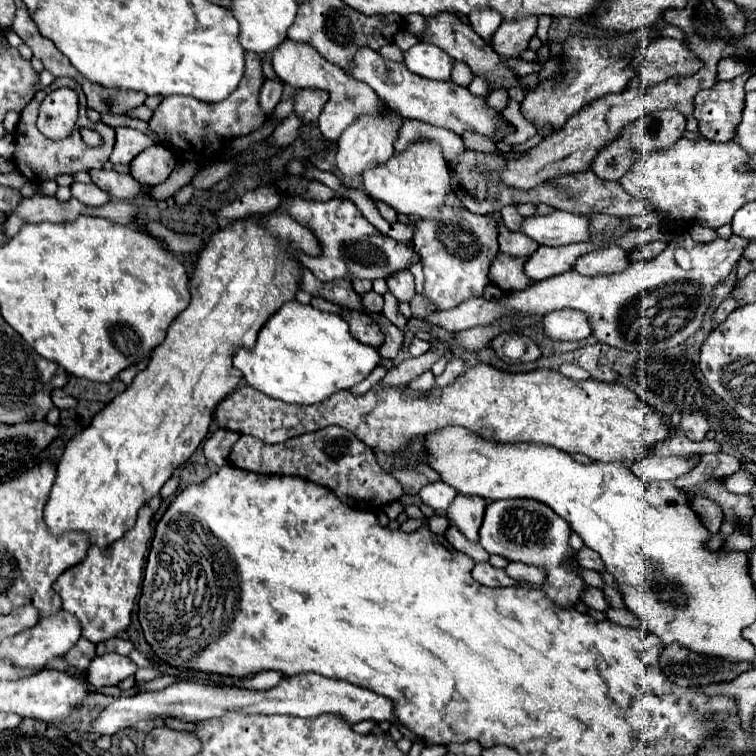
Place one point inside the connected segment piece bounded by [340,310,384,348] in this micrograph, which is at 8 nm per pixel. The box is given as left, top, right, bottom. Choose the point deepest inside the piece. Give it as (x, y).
(362, 327)

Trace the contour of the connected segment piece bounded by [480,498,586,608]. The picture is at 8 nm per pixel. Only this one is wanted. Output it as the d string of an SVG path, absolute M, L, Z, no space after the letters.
M496 500L486 506L484 522L480 528L480 546L488 554L504 556L512 562L524 562L530 566L538 566L546 572L546 582L542 584L542 592L550 602L562 608L574 608L582 600L584 580L580 576L580 564L576 558L576 550L570 548L570 526L562 520L552 508L536 500Z

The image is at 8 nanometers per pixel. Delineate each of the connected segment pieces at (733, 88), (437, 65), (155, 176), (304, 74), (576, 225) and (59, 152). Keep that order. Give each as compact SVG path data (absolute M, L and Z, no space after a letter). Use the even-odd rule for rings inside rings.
M742 74L728 82L716 82L712 88L696 94L694 116L700 134L714 142L732 138L744 108L744 82L752 74Z
M426 42L414 44L410 50L404 52L404 64L408 70L422 78L430 80L450 80L450 70L452 70L452 58Z
M152 144L130 162L132 176L140 184L148 184L148 186L156 186L164 182L174 170L174 166L176 166L174 154L162 144Z
M284 40L274 50L272 66L274 66L276 74L280 76L280 80L294 88L316 88L316 90L326 90L330 94L330 100L326 102L326 106L318 118L318 128L326 140L336 142L340 138L340 134L364 114L368 114L368 116L384 116L386 114L386 106L376 96L376 92L372 92L372 88L368 88L368 84L354 80L342 68L336 68L336 64L330 64L328 60L324 60L308 44L294 44L290 40Z
M554 210L546 216L530 216L524 218L520 224L520 232L536 240L538 244L546 246L564 246L572 242L586 242L588 232L588 218L570 214L564 210Z
M56 78L56 84L58 84L58 86L70 86L72 90L78 92L78 96L80 96L80 118L78 118L74 130L72 130L64 140L50 140L50 138L46 138L44 134L40 134L40 130L36 128L38 106L40 106L40 102L46 98L46 94L44 94L44 92L38 92L38 94L30 100L30 104L22 110L20 122L18 122L16 130L14 130L14 142L16 142L14 164L16 164L18 172L20 172L22 176L26 176L32 184L36 184L36 182L46 182L46 180L54 180L54 178L60 176L60 174L74 174L74 172L80 172L80 170L104 168L104 164L108 162L108 156L110 156L110 152L112 152L112 148L114 148L114 128L106 126L104 122L90 122L90 120L88 120L88 116L86 116L86 98L84 98L84 94L82 94L80 84L78 84L76 80L72 80L72 78ZM80 126L88 126L88 128L100 132L100 136L104 138L104 144L102 144L100 148L88 148L88 146L82 142L82 138L80 138L80 132L78 132Z

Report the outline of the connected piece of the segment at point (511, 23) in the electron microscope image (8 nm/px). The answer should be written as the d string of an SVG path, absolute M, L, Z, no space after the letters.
M534 14L516 20L504 20L496 30L496 34L492 36L494 52L518 58L520 52L528 48L528 42L536 34L536 28L538 28L538 16Z

